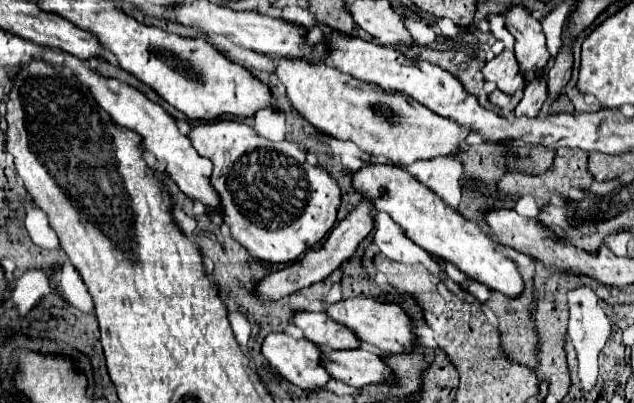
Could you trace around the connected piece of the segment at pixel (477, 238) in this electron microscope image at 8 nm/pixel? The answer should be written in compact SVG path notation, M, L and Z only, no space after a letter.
M367 161L361 169L353 171L351 183L353 189L363 195L363 199L373 203L377 211L385 211L407 233L407 237L425 251L453 263L465 275L485 283L489 289L501 291L509 297L517 297L523 291L523 279L515 263L495 251L493 241L481 233L481 227L473 221L463 219L431 189L419 183L405 167L399 167L395 163Z

